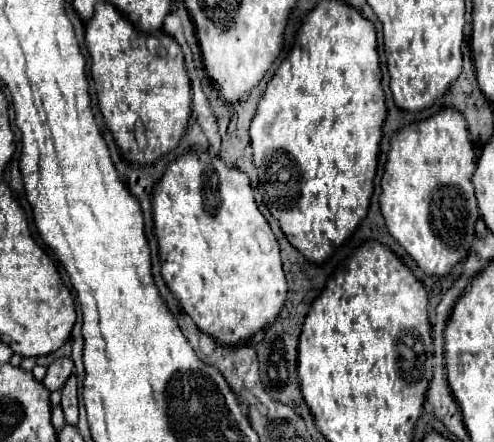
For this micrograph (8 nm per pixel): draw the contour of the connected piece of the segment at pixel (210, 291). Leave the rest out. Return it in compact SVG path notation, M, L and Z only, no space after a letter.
M189 151L175 159L153 193L155 235L159 241L161 277L181 309L195 325L219 345L247 343L255 333L277 321L287 297L287 279L281 269L279 243L257 209L249 177L237 167L227 167L217 157Z

